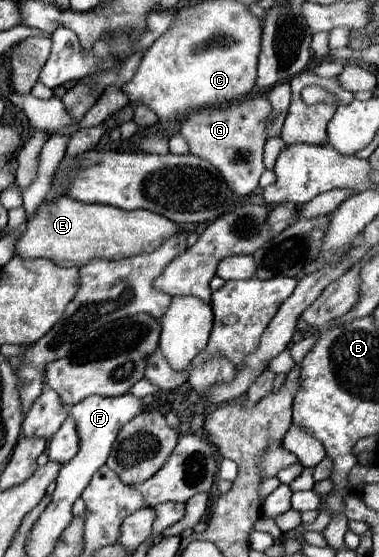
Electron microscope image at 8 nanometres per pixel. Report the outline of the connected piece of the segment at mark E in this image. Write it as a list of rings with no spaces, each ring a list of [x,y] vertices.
[[[61,196],[55,204],[43,202],[29,220],[25,234],[17,240],[17,256],[49,258],[57,266],[81,268],[95,258],[121,260],[143,252],[153,252],[167,238],[183,232],[183,228],[151,210],[121,210],[107,204],[87,204],[69,196]]]

